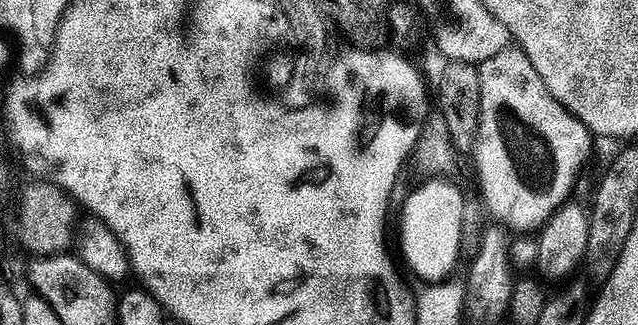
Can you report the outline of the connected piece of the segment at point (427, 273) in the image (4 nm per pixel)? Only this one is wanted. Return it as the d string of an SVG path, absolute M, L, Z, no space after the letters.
M443 176L427 178L406 197L400 211L400 251L409 269L421 282L443 282L453 274L460 251L464 199L461 191Z

